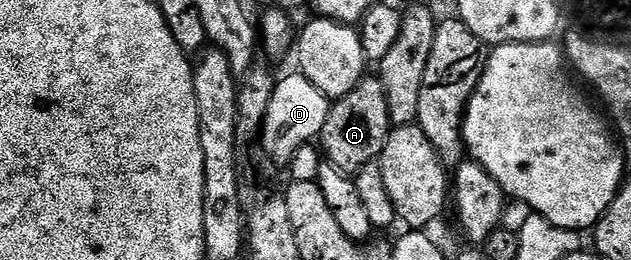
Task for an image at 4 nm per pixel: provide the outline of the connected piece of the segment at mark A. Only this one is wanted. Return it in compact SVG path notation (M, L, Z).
M366 76L353 90L346 92L346 96L335 99L331 103L328 115L326 116L326 124L322 128L318 142L322 147L323 157L327 161L335 164L342 173L355 176L362 168L366 168L366 164L379 159L392 127L390 108L386 108L386 92L382 88L379 77Z

